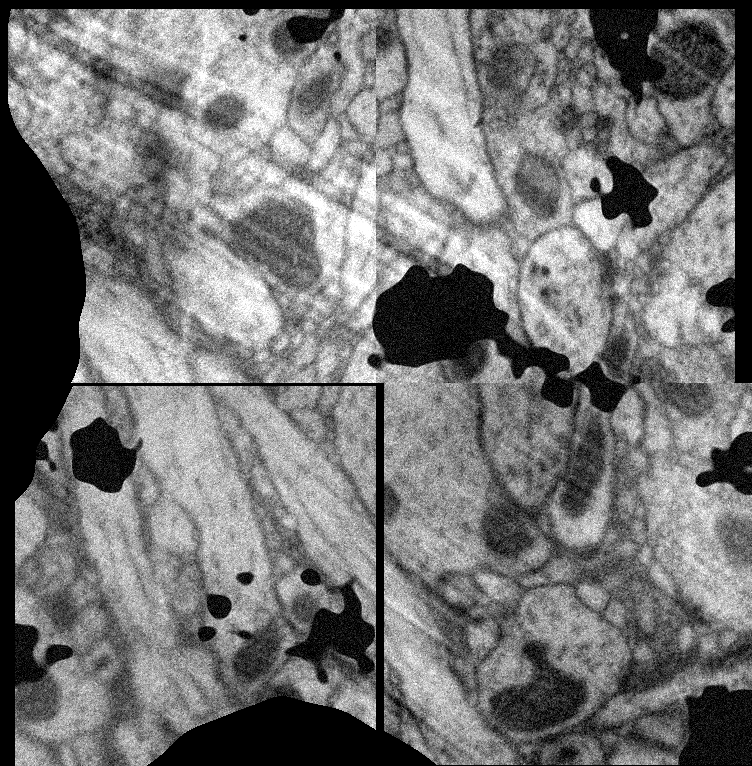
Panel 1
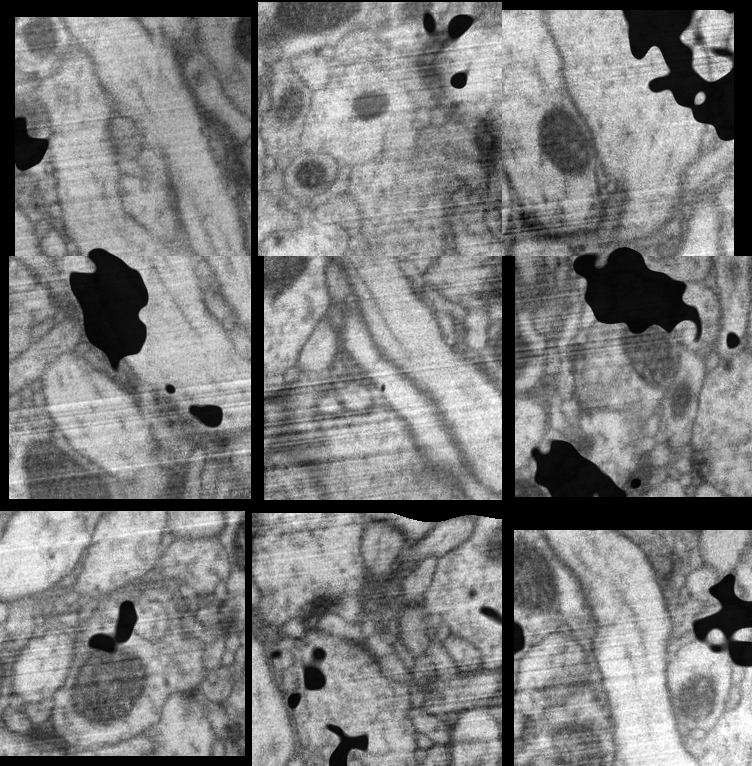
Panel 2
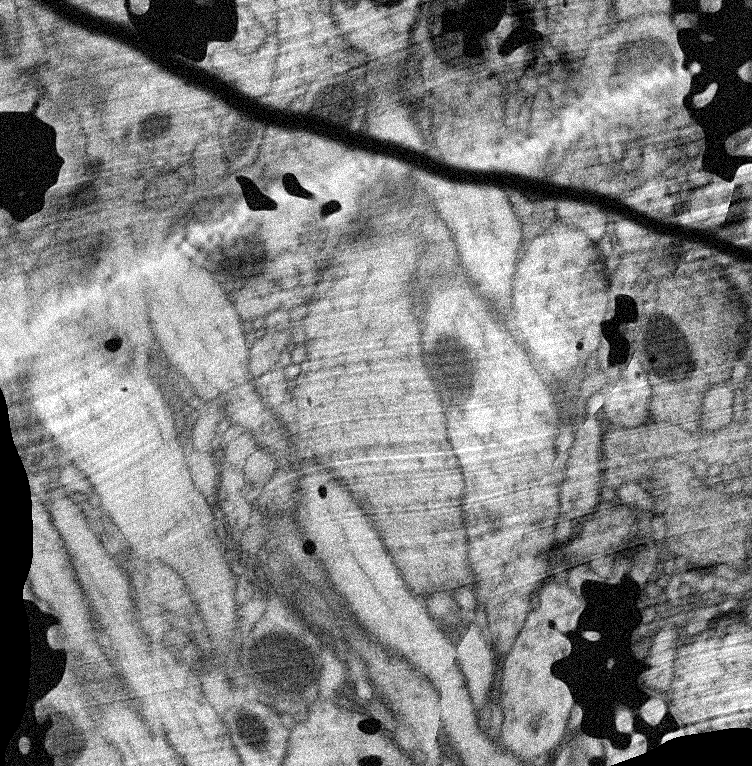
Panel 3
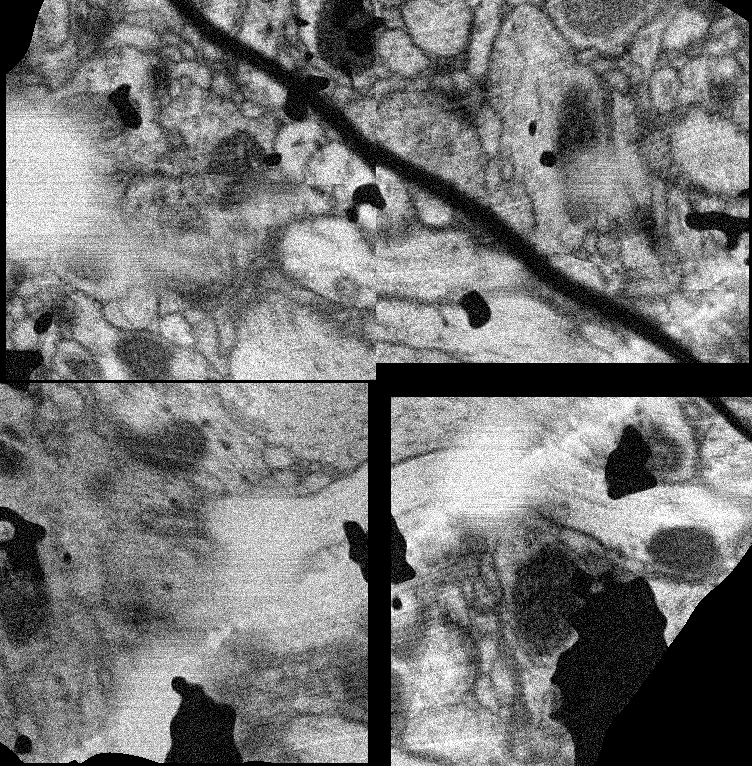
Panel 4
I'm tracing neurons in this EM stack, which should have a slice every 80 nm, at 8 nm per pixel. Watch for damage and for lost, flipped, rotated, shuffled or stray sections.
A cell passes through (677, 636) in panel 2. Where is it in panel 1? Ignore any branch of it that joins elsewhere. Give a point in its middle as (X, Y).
(390, 132)

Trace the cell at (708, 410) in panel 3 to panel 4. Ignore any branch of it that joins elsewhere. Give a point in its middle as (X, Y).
(510, 203)

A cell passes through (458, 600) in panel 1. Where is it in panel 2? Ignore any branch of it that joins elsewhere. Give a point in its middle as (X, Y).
(355, 398)

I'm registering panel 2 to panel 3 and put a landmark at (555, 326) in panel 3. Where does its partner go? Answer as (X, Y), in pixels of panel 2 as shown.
(744, 408)

